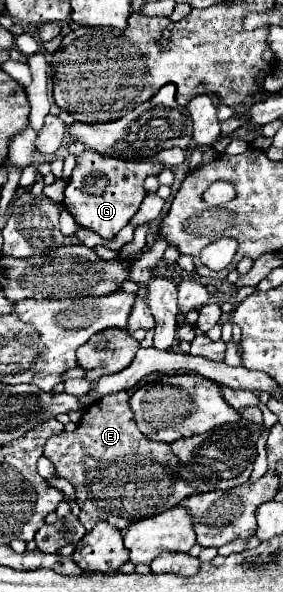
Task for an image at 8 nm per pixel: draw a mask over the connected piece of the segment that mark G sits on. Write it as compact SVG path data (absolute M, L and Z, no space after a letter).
M83 151L77 157L77 165L65 187L63 205L75 217L77 225L91 229L105 239L111 239L129 223L129 219L137 213L143 197L147 195L143 189L145 177L157 175L161 169L163 165L155 161L129 161L105 157L95 151Z

